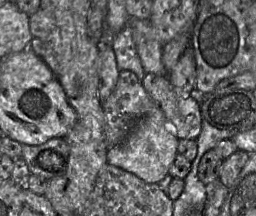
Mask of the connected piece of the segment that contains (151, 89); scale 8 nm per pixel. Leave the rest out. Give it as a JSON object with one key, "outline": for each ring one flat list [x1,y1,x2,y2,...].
{"outline":[[146,73,141,83,163,111,178,139,196,139,201,132,202,116,193,94,181,96,168,76]]}

